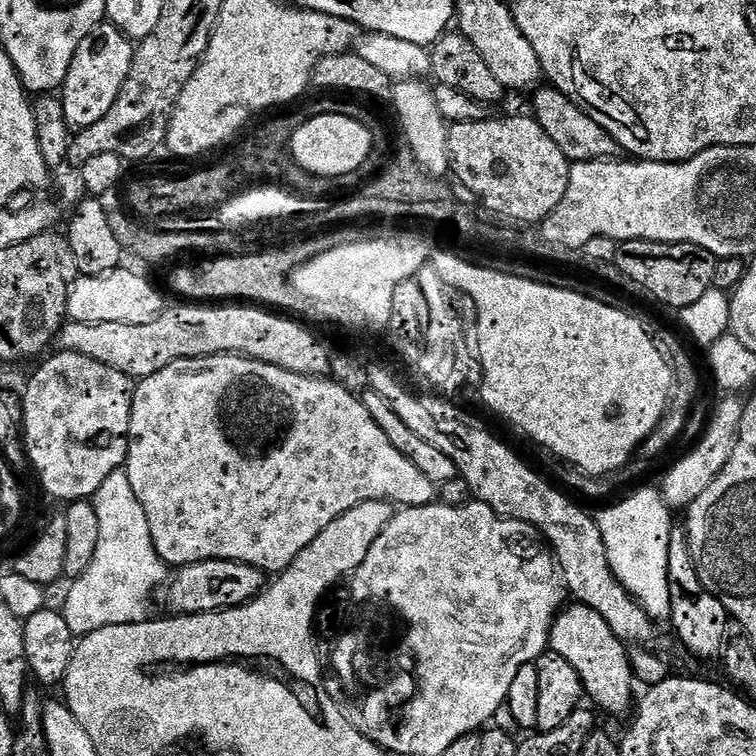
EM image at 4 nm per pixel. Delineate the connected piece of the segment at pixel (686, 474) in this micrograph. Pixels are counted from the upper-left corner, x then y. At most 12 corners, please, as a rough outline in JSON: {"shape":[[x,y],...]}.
{"shape":[[726,396],[696,448],[660,489],[674,510],[692,505],[730,460],[745,403]]}

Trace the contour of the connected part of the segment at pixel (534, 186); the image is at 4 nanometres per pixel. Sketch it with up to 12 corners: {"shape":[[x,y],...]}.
{"shape":[[535,118],[453,124],[452,163],[492,214],[536,226],[572,164]]}

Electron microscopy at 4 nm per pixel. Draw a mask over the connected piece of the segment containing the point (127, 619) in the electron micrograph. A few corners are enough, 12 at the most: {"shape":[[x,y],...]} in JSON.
{"shape":[[127,471],[98,486],[98,550],[62,605],[77,638],[149,619],[170,576]]}

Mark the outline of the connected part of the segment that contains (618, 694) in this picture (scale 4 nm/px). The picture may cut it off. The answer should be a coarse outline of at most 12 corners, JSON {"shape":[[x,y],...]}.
{"shape":[[569,603],[550,648],[578,670],[585,697],[633,711],[629,649],[598,610]]}

